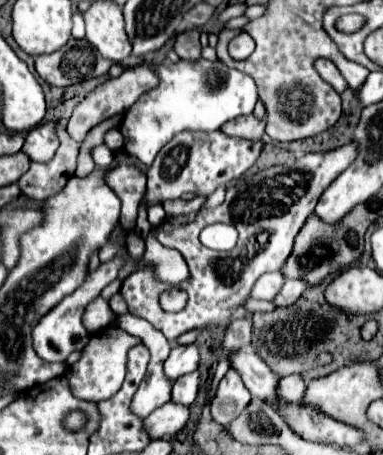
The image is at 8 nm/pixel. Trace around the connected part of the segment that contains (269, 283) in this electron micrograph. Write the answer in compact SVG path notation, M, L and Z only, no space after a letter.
M272 271L272 273L264 273L254 289L252 289L252 297L256 299L274 299L278 295L278 289L282 289L282 285L286 283L286 277L282 277L282 271Z

